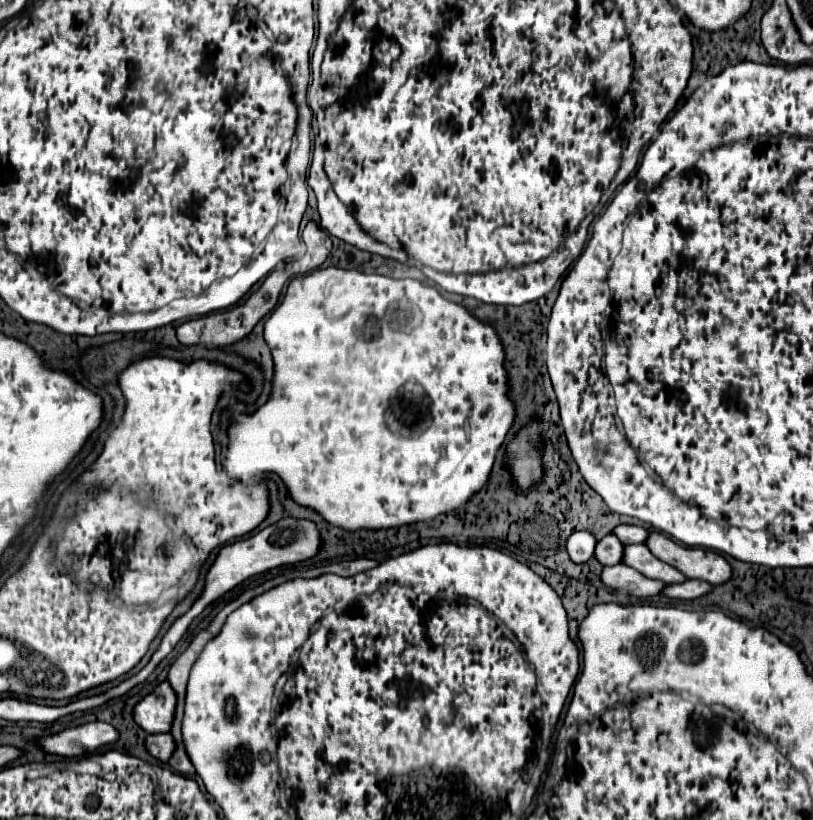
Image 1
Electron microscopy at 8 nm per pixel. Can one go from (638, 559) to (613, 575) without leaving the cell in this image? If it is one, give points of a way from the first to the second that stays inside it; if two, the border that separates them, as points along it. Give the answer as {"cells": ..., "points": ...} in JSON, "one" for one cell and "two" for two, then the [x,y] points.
{"cells":"two","points":[[622,563],[631,566],[634,570],[648,578],[662,580],[667,585]]}

